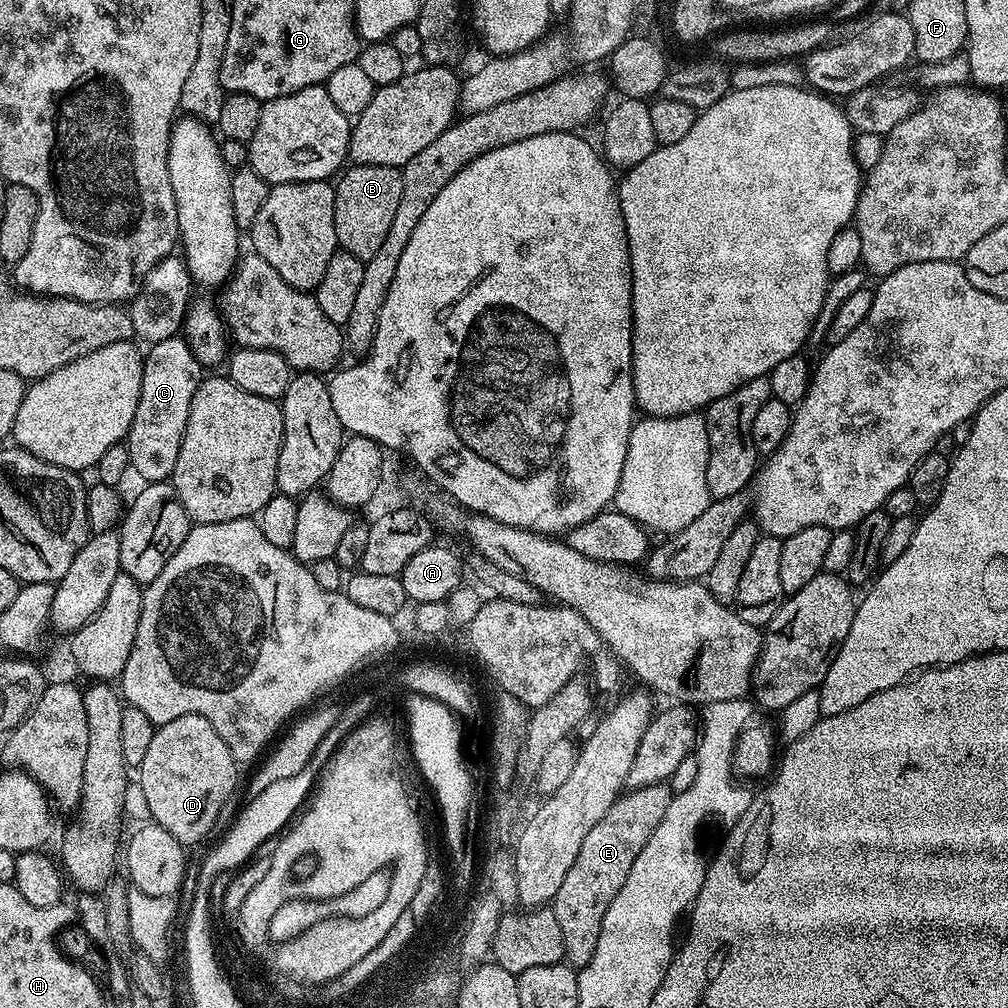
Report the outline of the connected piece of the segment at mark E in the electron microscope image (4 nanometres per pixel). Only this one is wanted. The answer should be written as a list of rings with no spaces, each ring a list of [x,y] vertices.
[[[667,783],[642,785],[625,791],[614,806],[606,810],[602,822],[586,834],[582,850],[578,850],[578,858],[574,858],[574,866],[566,870],[566,879],[550,902],[554,918],[558,918],[558,927],[562,929],[564,960],[571,967],[585,968],[590,958],[594,958],[594,946],[598,946],[598,934],[602,934],[602,918],[606,918],[614,894],[622,890],[622,882],[626,882],[634,858],[642,854],[642,846],[646,846],[650,834],[654,834],[658,822],[662,822],[662,814],[666,814],[666,806],[670,806],[673,795]]]

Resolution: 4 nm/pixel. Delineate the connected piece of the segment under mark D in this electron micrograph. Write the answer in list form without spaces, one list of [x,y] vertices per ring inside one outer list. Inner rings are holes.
[[[182,714],[178,718],[174,718],[174,722],[166,722],[157,727],[154,739],[146,750],[146,758],[142,758],[140,763],[138,775],[140,775],[140,792],[144,795],[144,804],[148,807],[149,814],[152,815],[149,817],[163,829],[175,832],[175,837],[180,844],[191,846],[191,844],[198,843],[199,840],[206,839],[208,831],[215,825],[217,826],[220,818],[216,815],[216,810],[219,809],[220,804],[223,804],[224,797],[232,790],[232,781],[238,778],[238,765],[232,757],[232,751],[226,746],[226,742],[222,742],[222,738],[218,738],[218,730],[214,730],[214,726],[210,726],[210,722],[206,722],[206,718],[202,718],[198,714]]]

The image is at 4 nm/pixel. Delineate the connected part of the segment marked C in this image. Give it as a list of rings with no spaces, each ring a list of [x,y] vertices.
[[[179,335],[147,349],[138,410],[134,410],[134,422],[126,437],[128,463],[131,471],[141,476],[141,481],[164,482],[171,477],[178,462],[186,418],[190,418],[190,402],[202,379],[200,372],[202,365],[192,356],[187,340]]]

